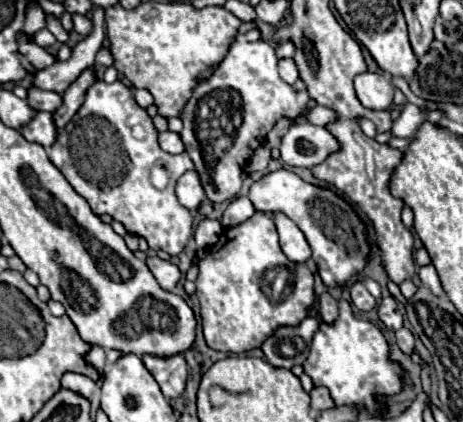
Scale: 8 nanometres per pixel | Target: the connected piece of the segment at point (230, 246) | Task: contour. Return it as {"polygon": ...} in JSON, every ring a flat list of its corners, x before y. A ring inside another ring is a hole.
{"polygon":[[255,212,249,220,241,222,225,230,219,242,207,250,205,258,199,260,199,278,197,278,197,298,201,304,201,318,203,318,203,334,207,344,213,350,221,352,247,352,261,346,261,340,273,332,273,328,281,324,299,324,305,316,309,306,315,300,313,294,313,274,307,264,293,264,281,250,277,228,265,212]]}

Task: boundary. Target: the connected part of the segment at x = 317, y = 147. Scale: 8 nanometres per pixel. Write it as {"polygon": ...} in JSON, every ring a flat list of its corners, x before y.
{"polygon":[[295,122,281,140,281,160,289,166,311,168,325,160,329,152,337,150,337,140,321,126,309,122]]}

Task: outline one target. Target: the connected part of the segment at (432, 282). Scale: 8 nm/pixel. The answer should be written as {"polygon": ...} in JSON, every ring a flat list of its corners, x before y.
{"polygon":[[431,264,419,268,419,278,421,278,421,282,423,282,435,296,443,296,443,294,445,294,443,288,441,288,441,284,439,284,439,276,437,276,437,272,435,272,435,268,433,268]]}

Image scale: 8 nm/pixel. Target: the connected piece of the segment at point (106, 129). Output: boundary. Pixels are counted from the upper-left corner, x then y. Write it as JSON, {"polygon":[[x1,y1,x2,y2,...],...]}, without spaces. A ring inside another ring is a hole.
{"polygon":[[97,78,91,84,73,124,67,124,57,134,49,150,49,160,75,192,89,202,97,216,109,214,113,220,119,220,127,232,143,236,153,250,165,250,177,256,187,246,193,234,193,216,187,208,181,208,175,196,175,182,193,168,193,162,187,154,173,156,161,152,151,118,137,106,133,92,123,82,107,84],[159,160,171,164,171,182,165,190,155,190,149,182,149,170]]}

